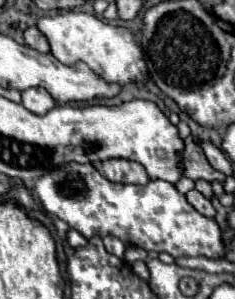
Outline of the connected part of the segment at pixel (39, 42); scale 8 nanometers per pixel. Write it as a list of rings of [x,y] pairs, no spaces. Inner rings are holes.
[[[29,26],[25,32],[23,32],[23,40],[27,46],[39,50],[39,52],[49,52],[49,44],[47,44],[47,38],[35,28],[35,26]]]

